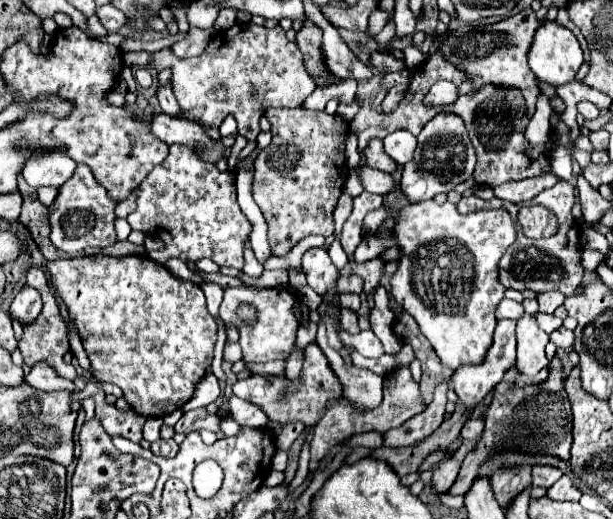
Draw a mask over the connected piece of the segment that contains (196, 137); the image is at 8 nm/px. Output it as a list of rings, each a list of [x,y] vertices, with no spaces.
[[[167,113],[151,115],[151,133],[167,145],[181,143],[181,145],[189,145],[189,149],[195,149],[199,145],[205,149],[201,159],[211,161],[211,163],[217,163],[219,159],[222,159],[223,150],[231,147],[237,136],[235,134],[220,138],[213,143],[205,135],[205,131],[197,127],[197,123],[189,123],[187,119],[179,119],[179,117],[169,117]]]

